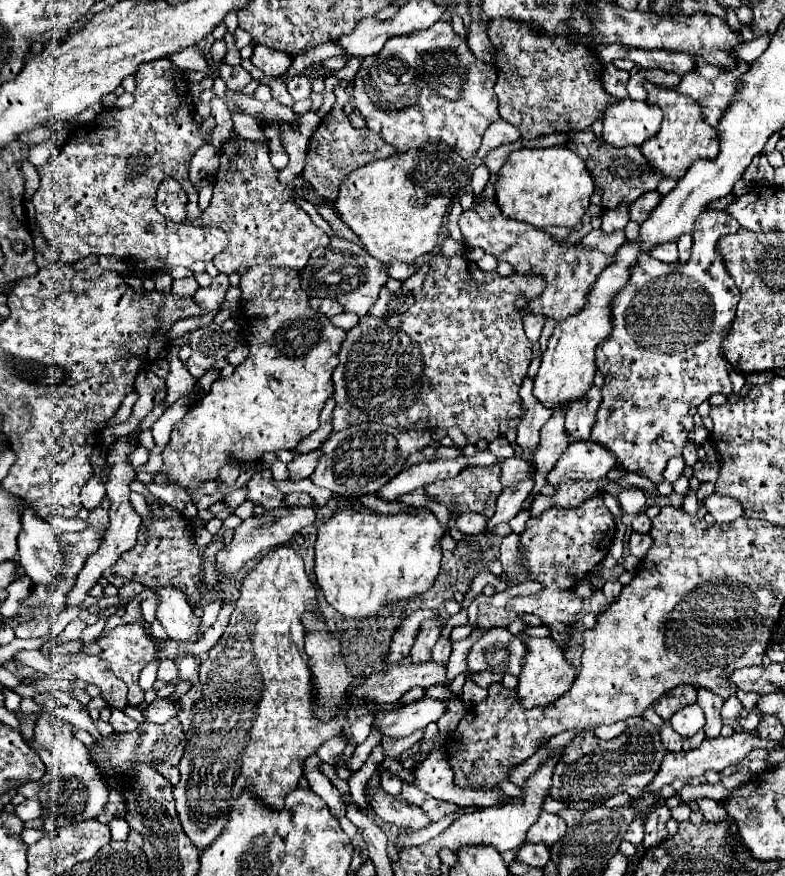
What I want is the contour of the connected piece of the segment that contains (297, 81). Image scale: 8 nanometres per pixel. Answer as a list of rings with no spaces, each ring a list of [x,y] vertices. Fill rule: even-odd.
[[[293,76],[287,80],[287,90],[293,100],[305,100],[311,94],[311,80],[305,76]]]

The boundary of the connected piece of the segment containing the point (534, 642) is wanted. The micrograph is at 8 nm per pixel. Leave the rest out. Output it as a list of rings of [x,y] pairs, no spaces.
[[[529,638],[527,640],[527,654],[523,658],[523,666],[519,672],[519,684],[515,688],[517,694],[517,702],[521,706],[527,708],[537,708],[537,706],[549,706],[551,702],[555,702],[559,696],[565,694],[565,690],[569,688],[569,684],[575,678],[573,666],[571,662],[565,658],[565,652],[559,650],[559,646],[555,646],[555,642],[551,642],[551,638]]]

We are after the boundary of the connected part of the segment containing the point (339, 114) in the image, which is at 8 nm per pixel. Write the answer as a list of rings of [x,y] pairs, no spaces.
[[[350,80],[341,81],[340,85],[335,89],[335,106],[321,120],[321,126],[311,136],[309,148],[307,148],[303,178],[325,200],[335,200],[337,198],[339,184],[343,182],[343,178],[351,170],[355,170],[359,166],[365,166],[371,160],[381,160],[381,158],[389,158],[391,154],[397,154],[397,150],[393,146],[387,146],[387,142],[383,142],[383,138],[379,138],[379,134],[375,134],[373,130],[369,130],[369,128],[353,128],[349,118],[343,114],[343,107],[352,99],[352,91],[348,91],[348,87],[351,87]]]

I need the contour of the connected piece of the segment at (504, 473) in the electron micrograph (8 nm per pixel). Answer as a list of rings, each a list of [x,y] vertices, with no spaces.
[[[517,456],[501,462],[501,484],[503,484],[503,488],[515,486],[515,482],[519,482],[519,478],[527,478],[527,474],[535,474],[535,472],[531,470],[531,466],[521,462],[521,458],[517,458]]]

